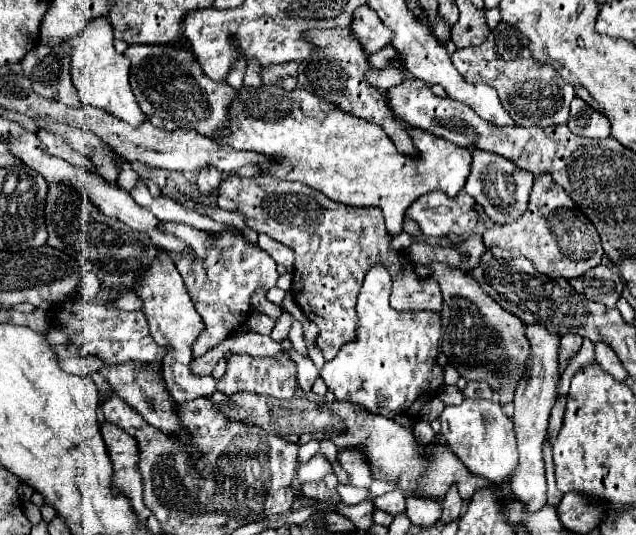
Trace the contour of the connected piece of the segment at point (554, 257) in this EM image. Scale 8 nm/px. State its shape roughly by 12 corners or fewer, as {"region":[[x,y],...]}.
{"region":[[549,174],[527,212],[483,234],[495,258],[583,276],[603,256],[595,226]]}

